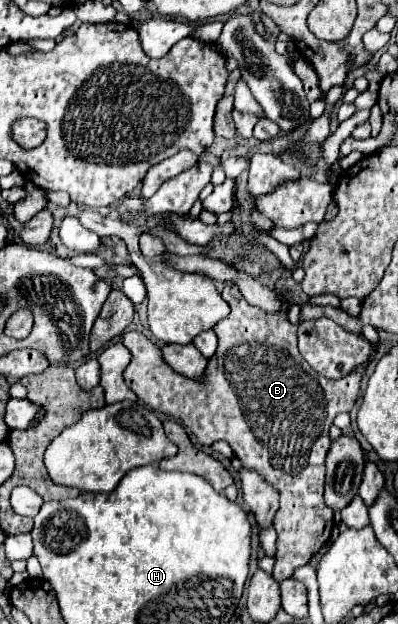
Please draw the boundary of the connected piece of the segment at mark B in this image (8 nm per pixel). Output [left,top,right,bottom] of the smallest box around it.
[122,285,366,581]

